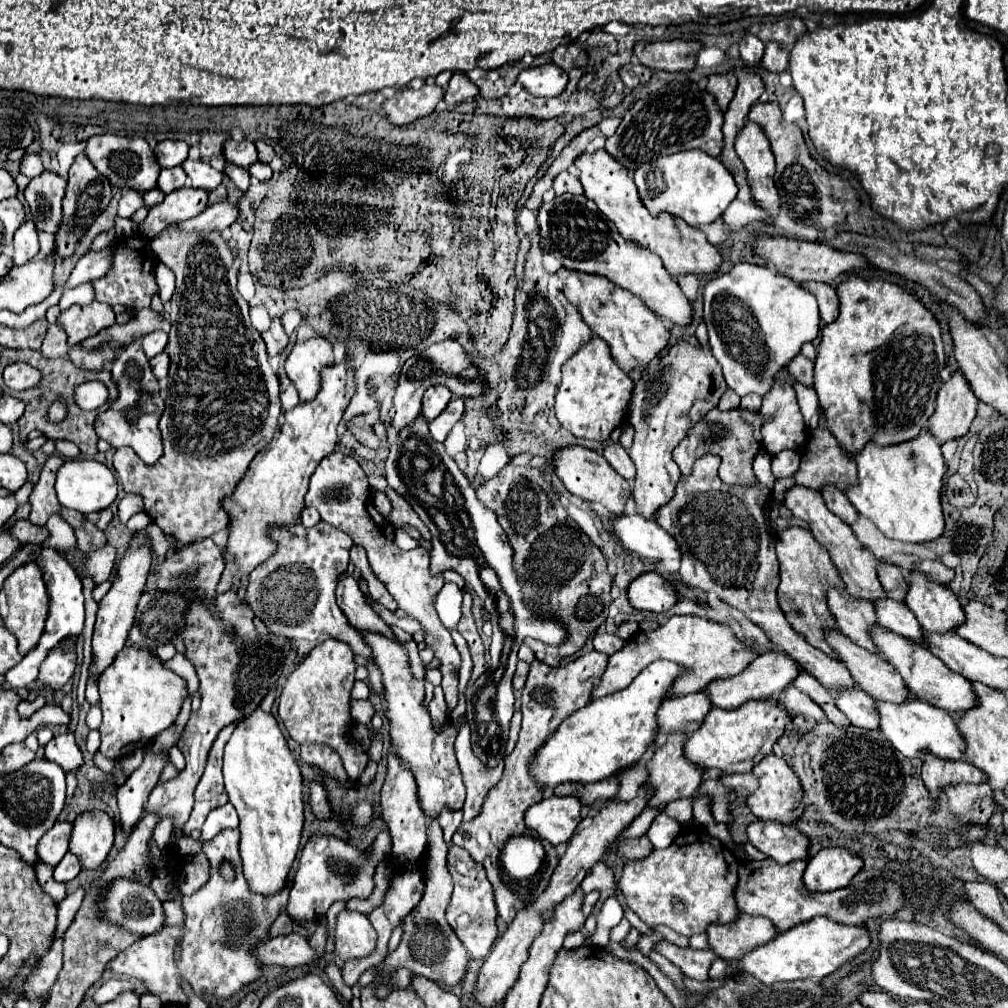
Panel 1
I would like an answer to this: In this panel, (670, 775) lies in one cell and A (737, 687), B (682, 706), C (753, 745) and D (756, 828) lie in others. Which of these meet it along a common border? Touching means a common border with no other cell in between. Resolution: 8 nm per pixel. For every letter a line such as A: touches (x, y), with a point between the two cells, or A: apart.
A: apart
B: touches (677, 731)
C: touches (687, 759)
D: apart

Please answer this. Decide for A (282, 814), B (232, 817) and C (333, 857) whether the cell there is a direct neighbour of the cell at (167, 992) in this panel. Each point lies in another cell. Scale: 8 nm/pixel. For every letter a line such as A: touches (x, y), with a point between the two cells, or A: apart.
A: touches (243, 873)
B: touches (218, 833)
C: touches (288, 898)

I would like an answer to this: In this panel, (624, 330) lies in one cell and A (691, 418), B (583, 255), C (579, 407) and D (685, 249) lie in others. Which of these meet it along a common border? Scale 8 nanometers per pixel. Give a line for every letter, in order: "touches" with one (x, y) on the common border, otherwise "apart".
A: touches (645, 369)
B: touches (615, 285)
C: touches (614, 359)
D: apart

